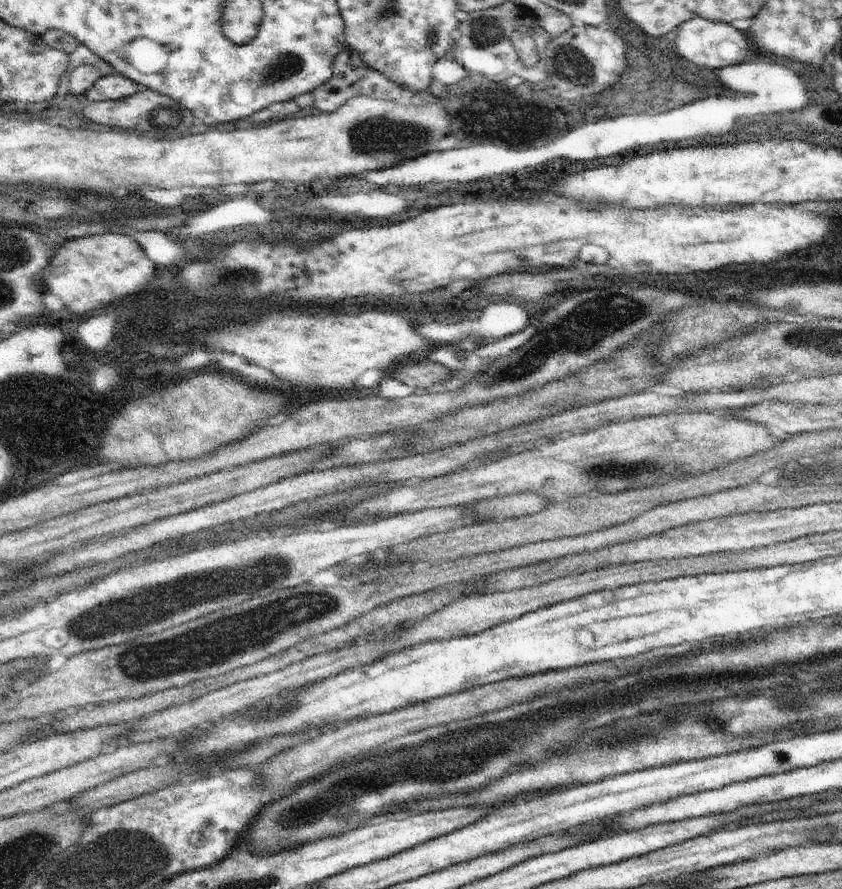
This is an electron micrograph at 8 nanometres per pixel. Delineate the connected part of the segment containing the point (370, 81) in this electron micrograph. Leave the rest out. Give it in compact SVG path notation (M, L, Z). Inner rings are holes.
M346 46L335 59L333 78L319 88L316 88L311 94L314 96L314 106L318 108L320 113L335 112L340 105L346 102L347 99L356 96L373 97L376 99L387 99L388 101L408 103L410 94L402 87L395 85L386 76L380 72L370 69L358 52L352 51Z

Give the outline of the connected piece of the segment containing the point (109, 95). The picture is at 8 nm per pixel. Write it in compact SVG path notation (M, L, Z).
M118 74L101 77L86 92L86 97L90 103L124 99L136 93L135 84L131 79Z

